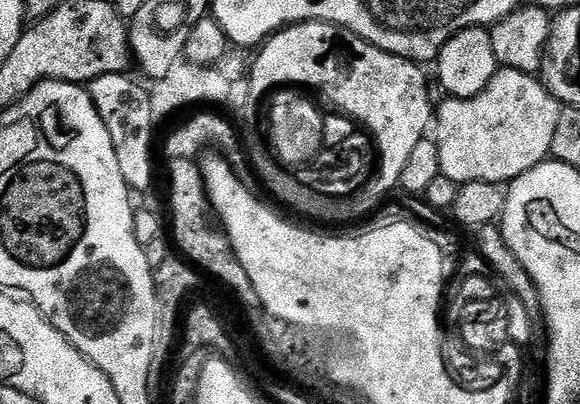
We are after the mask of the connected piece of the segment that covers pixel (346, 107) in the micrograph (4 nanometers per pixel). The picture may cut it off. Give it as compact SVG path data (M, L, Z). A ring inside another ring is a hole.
M305 21L302 25L289 25L285 29L280 29L278 33L267 38L263 42L261 48L258 50L259 53L255 57L255 66L249 71L249 99L251 103L258 103L262 99L263 93L267 93L270 89L278 90L280 87L299 87L295 85L308 85L311 89L320 89L321 92L327 96L327 101L331 105L336 105L341 112L347 117L352 117L355 121L360 121L369 132L375 136L374 148L377 150L377 175L372 176L367 182L367 195L375 195L375 193L381 194L382 197L386 198L390 194L390 189L393 190L398 186L399 180L401 179L401 171L405 171L405 163L409 160L409 155L417 147L417 143L421 143L421 139L428 136L429 130L433 125L433 105L431 109L431 93L427 90L427 77L422 73L420 66L414 61L407 61L404 57L398 57L392 53L386 53L381 51L373 43L369 43L365 39L361 39L356 33L350 33L349 30L343 29L339 25L330 25L324 21Z

